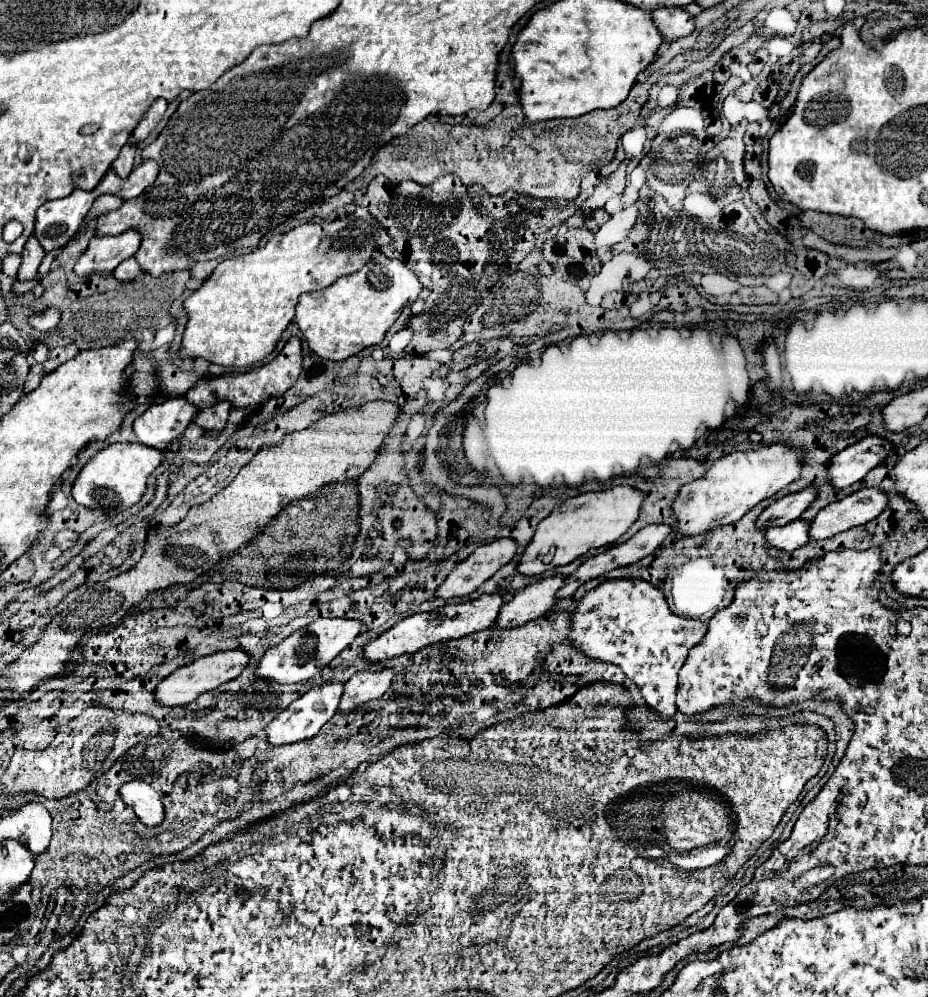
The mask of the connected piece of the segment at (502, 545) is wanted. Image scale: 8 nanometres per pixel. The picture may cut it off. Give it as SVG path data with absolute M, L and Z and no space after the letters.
M500 538L490 544L478 546L466 560L462 560L434 592L436 598L458 598L468 596L478 590L490 576L494 576L504 564L508 564L516 554L516 542L510 538Z

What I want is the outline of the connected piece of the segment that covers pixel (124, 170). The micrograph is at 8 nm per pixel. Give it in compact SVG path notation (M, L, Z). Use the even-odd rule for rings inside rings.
M130 138L130 142L122 148L120 156L114 160L112 164L112 170L120 176L120 178L128 178L130 172L132 172L132 166L134 166L134 152L136 152L136 144L134 144L134 138Z

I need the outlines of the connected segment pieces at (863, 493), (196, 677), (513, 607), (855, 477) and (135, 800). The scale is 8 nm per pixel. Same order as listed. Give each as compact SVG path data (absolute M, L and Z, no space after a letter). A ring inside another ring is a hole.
M862 488L838 502L832 502L810 522L810 540L824 540L854 526L862 526L874 520L886 504L886 494L872 488Z
M226 650L226 652L216 652L216 654L210 654L210 656L204 656L204 658L198 658L178 670L174 670L170 676L166 676L156 688L154 688L154 700L156 704L160 706L168 706L168 708L174 708L174 706L188 706L190 702L194 702L200 694L204 692L212 692L216 690L220 684L224 682L230 682L234 680L248 664L248 654L242 652L242 650Z
M564 576L542 578L524 590L518 590L510 602L506 602L492 628L510 630L522 626L534 618L540 618L546 610L550 610L556 602L556 590L564 584Z
M866 436L848 448L840 450L830 458L828 464L828 482L836 490L848 488L854 482L860 482L872 468L876 468L884 458L892 454L888 440L880 436Z
M128 782L120 788L124 802L134 810L144 826L160 826L164 820L164 804L160 794L146 782Z

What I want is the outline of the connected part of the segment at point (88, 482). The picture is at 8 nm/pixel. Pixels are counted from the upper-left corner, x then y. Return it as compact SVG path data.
M110 444L82 468L82 472L74 482L72 496L78 504L86 508L92 510L102 508L106 516L118 516L140 502L140 498L146 492L148 478L160 464L162 464L162 452L156 448L144 444Z

